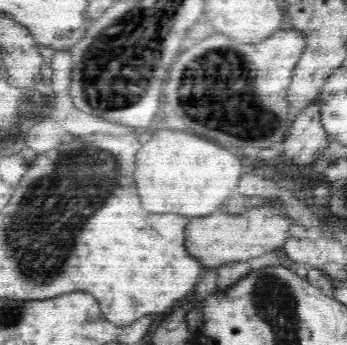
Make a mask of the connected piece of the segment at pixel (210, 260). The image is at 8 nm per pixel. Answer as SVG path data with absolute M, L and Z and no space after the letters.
M263 203L255 209L237 214L223 214L215 211L207 217L193 219L185 227L185 249L189 255L205 268L216 268L225 263L247 261L253 257L278 252L289 239L288 226L292 223L291 217L282 213L281 206L277 203Z

